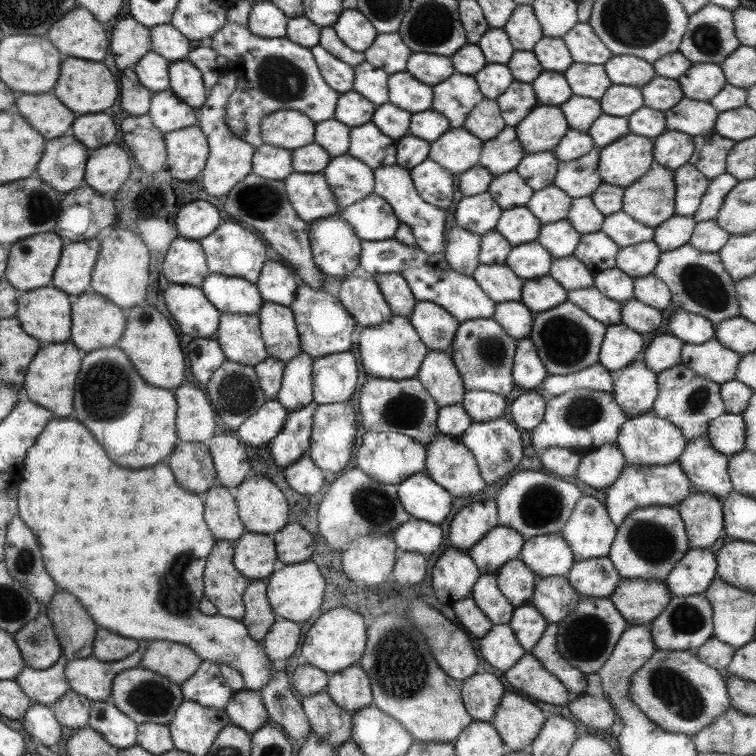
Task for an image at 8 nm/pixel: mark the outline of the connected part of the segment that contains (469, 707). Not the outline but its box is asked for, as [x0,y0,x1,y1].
[460,673,505,722]

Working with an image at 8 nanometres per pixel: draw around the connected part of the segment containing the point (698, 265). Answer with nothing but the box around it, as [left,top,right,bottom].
[652,243,739,325]

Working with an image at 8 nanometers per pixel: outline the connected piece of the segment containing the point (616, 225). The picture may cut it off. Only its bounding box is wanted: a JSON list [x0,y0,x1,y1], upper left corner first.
[600,211,654,247]

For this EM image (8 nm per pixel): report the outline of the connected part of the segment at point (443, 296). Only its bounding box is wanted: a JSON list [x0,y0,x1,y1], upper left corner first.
[358,238,495,323]

